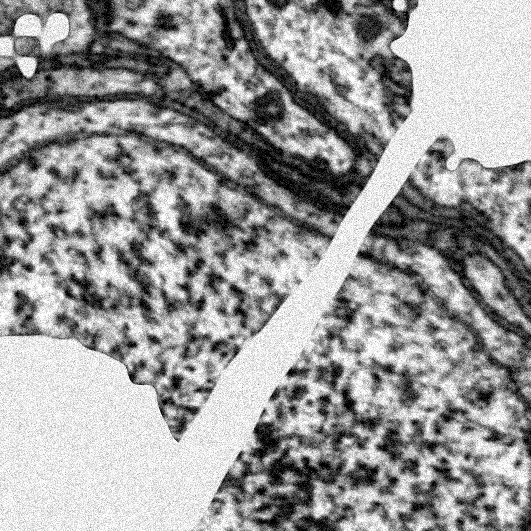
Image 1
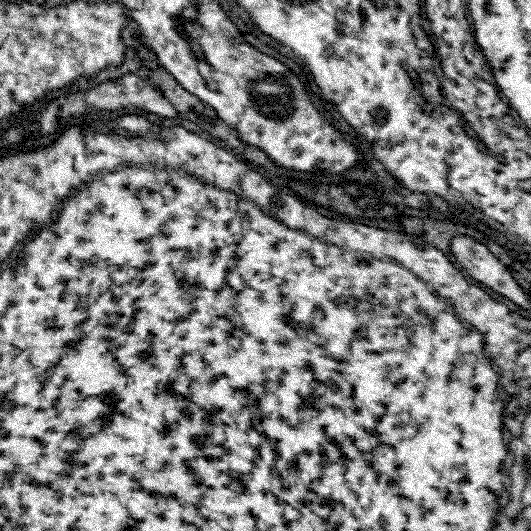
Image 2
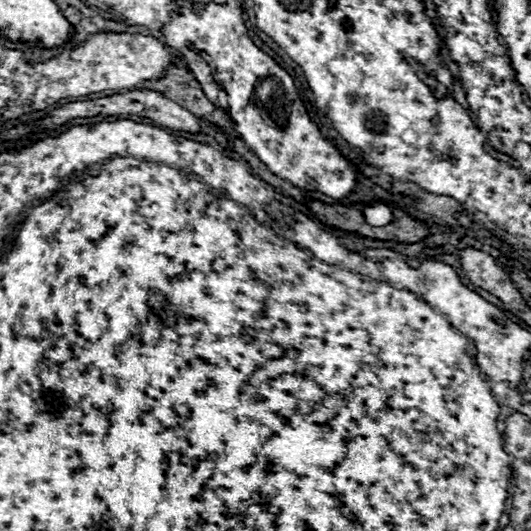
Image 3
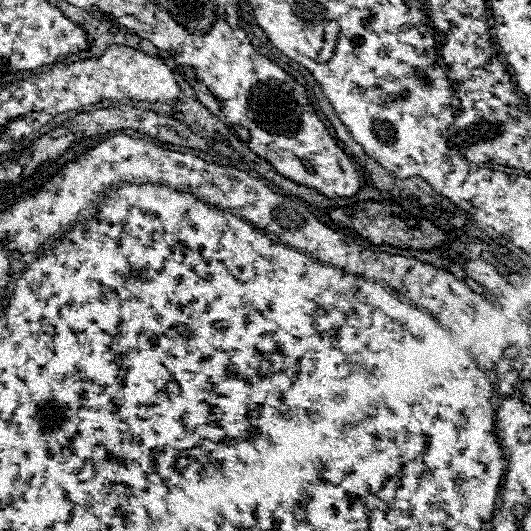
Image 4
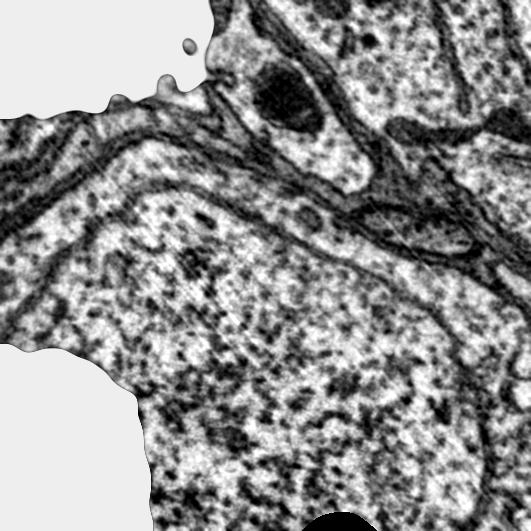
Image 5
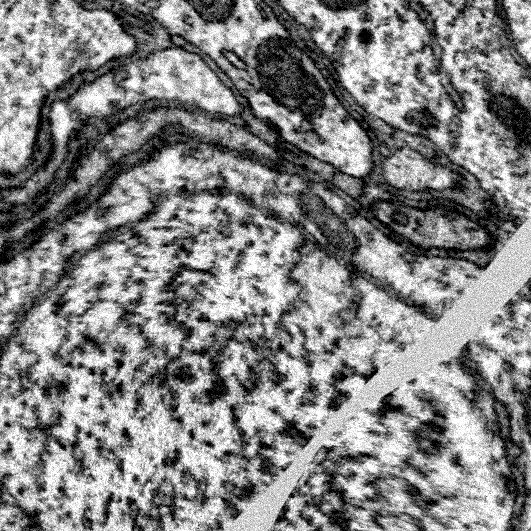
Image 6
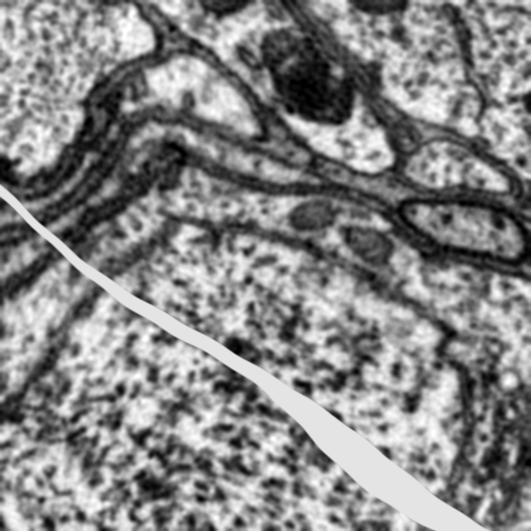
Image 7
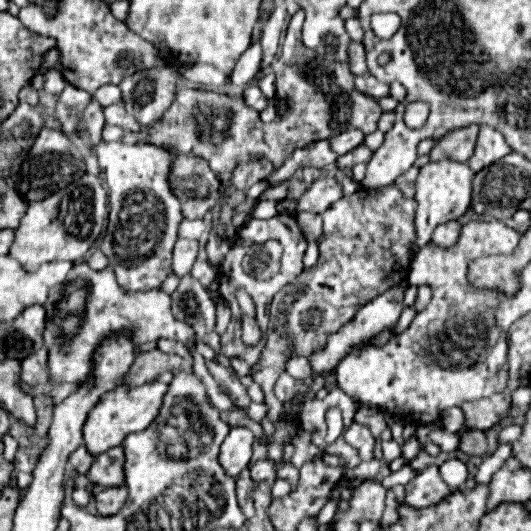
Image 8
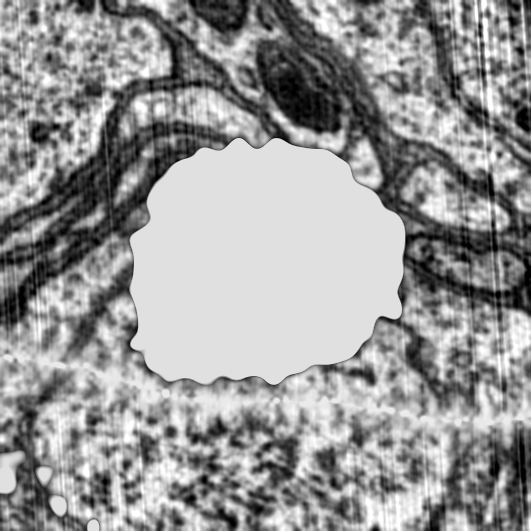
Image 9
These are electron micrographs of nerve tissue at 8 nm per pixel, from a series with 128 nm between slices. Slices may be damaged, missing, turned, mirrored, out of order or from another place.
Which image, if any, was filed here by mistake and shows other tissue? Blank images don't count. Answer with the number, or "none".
8

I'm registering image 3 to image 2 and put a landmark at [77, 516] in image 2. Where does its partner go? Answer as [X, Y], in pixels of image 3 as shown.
[101, 526]

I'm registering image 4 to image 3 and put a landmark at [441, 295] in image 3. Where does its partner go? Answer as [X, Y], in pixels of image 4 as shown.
[434, 296]

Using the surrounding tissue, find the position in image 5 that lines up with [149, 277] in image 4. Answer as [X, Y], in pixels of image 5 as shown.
[157, 271]

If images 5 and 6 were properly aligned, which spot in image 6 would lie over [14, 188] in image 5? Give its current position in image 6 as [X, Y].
[4, 199]

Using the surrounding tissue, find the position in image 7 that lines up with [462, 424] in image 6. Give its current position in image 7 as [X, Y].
[440, 392]

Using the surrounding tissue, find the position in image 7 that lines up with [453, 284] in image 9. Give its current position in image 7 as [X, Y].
[472, 263]

